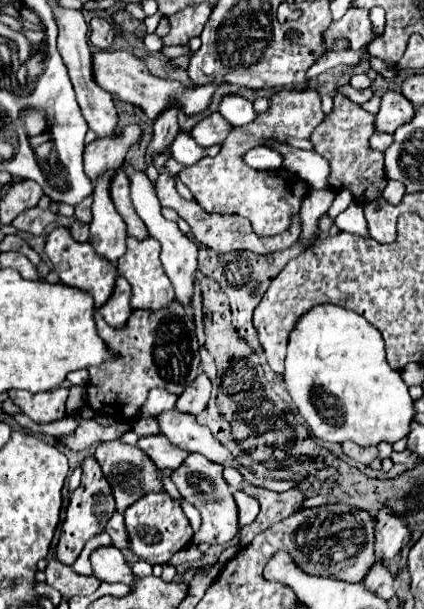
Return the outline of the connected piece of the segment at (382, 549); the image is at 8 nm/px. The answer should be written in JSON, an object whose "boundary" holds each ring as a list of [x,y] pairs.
{"boundary":[[[384,509],[382,513],[378,513],[376,519],[376,559],[380,563],[388,563],[390,559],[394,559],[396,553],[400,553],[404,539],[408,535],[406,529],[406,521],[402,521],[400,517],[394,517],[388,509]]]}

